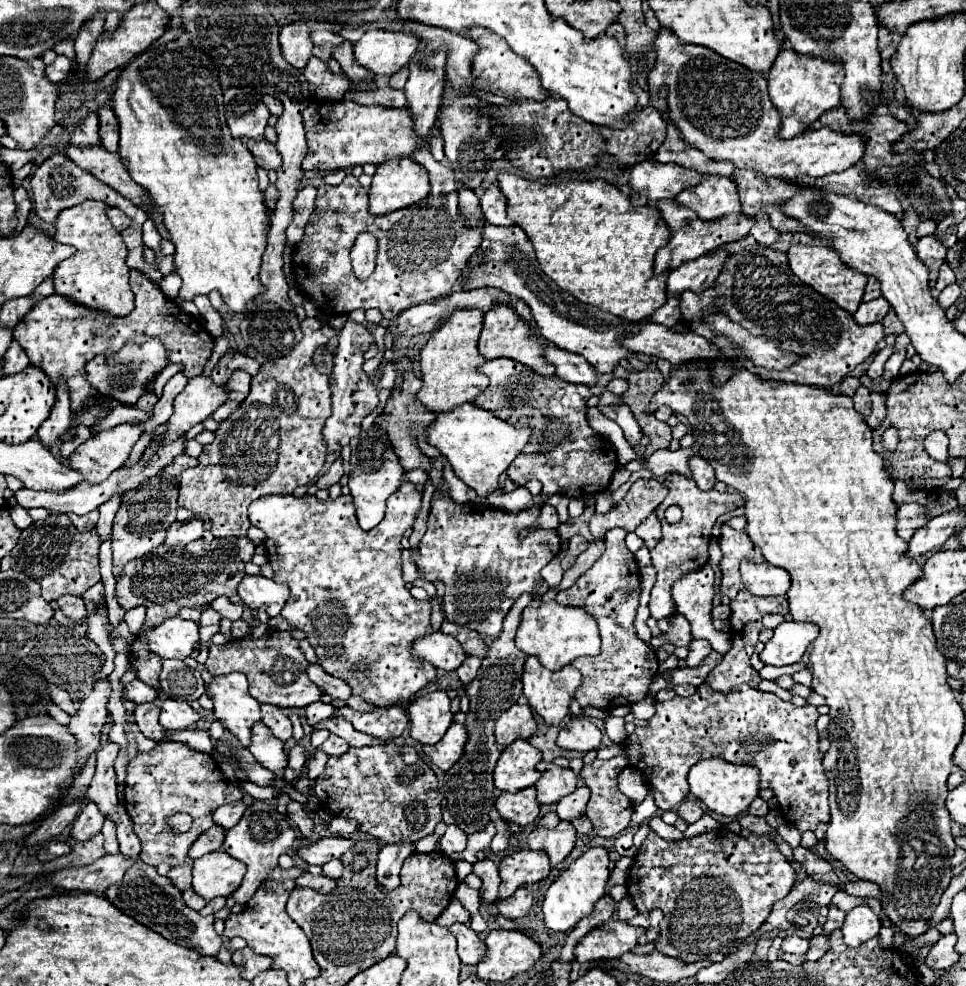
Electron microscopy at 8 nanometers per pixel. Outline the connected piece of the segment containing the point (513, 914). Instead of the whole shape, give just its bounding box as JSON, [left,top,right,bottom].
[488,888,532,920]

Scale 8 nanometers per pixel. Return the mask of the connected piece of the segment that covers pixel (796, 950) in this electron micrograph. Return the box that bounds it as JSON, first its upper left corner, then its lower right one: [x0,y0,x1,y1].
[782,934,808,954]

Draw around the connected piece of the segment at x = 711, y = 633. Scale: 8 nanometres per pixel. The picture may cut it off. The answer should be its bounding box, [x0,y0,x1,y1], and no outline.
[672,564,730,654]

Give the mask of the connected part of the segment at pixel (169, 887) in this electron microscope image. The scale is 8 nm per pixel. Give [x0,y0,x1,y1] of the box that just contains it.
[104,858,222,956]

